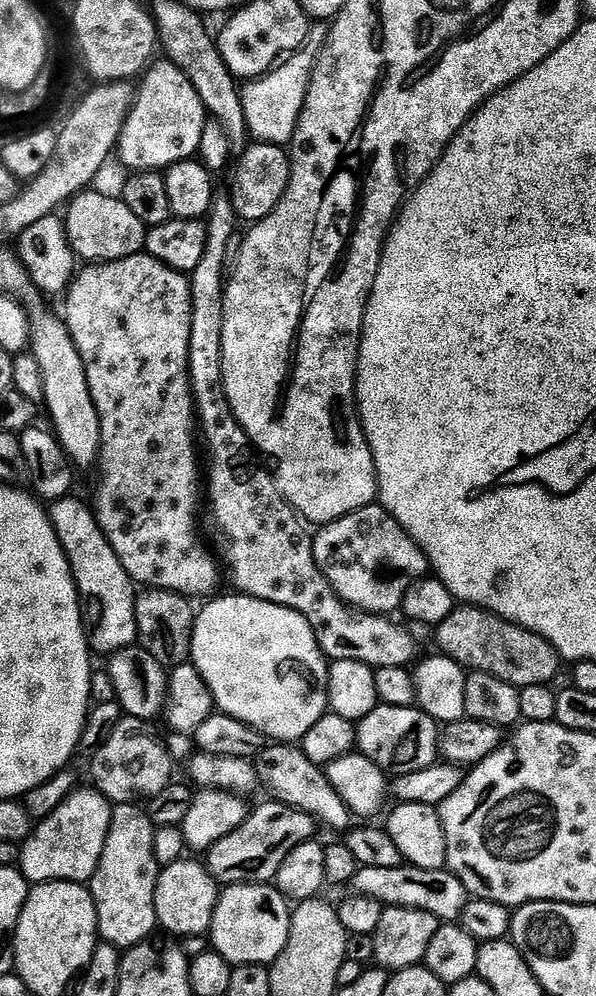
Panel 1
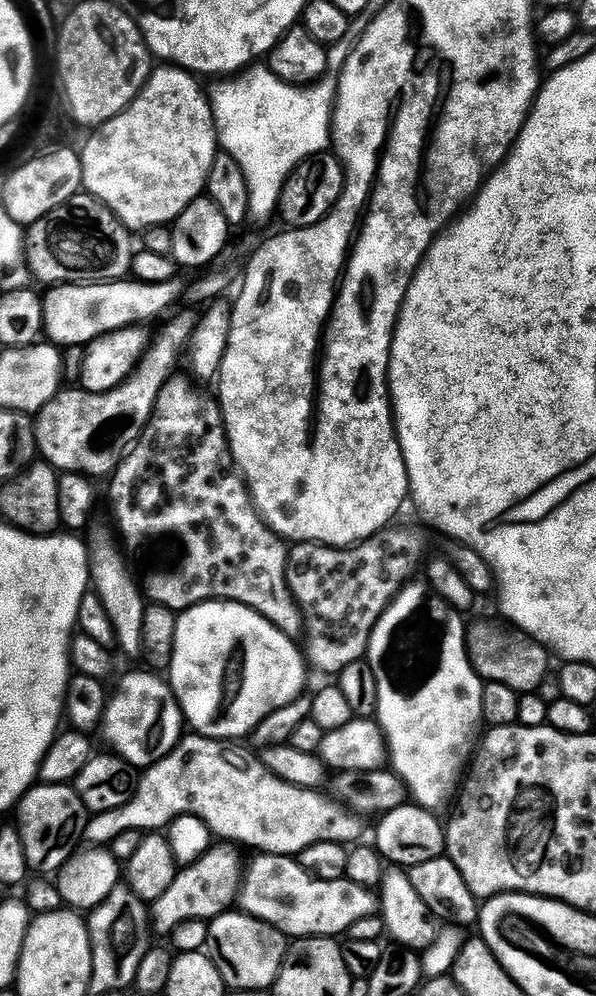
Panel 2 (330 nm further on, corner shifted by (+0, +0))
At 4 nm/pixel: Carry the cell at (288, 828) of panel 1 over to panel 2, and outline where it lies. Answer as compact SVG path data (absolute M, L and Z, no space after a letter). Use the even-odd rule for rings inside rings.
M220 842L209 848L202 858L198 858L198 862L181 867L174 882L170 882L170 890L166 890L166 894L162 894L162 898L151 905L150 916L155 931L157 928L164 934L170 934L187 920L210 922L229 911L237 903L242 891L242 864L240 868L240 856L235 851L239 852L231 843Z

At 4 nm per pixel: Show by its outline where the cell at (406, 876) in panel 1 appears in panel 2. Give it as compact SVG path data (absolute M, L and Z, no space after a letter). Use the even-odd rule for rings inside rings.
M260 854L252 865L247 865L242 876L242 891L238 897L243 911L274 926L288 938L327 936L340 938L354 922L378 912L378 896L373 889L363 888L347 878L319 880L291 856Z

